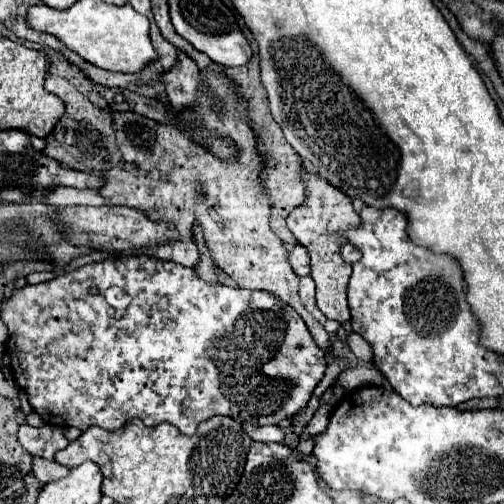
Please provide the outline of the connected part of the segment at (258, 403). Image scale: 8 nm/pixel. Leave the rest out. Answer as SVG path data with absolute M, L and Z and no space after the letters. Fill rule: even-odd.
M127 256L119 260L93 262L69 274L57 276L49 282L41 282L35 286L27 284L3 300L1 322L9 330L9 354L11 354L9 368L11 368L13 380L17 382L21 390L25 390L31 408L43 418L43 422L61 426L61 428L75 426L79 430L87 430L89 426L99 426L105 430L117 430L131 418L141 418L149 426L169 422L175 428L179 428L183 434L191 436L195 434L195 428L199 426L199 422L215 414L233 416L237 420L247 420L257 426L279 424L281 420L293 418L301 408L307 406L315 386L323 380L325 368L327 368L325 352L317 346L317 342L313 342L299 314L291 306L281 302L281 298L275 298L271 292L265 292L265 290L245 290L245 288L231 288L221 282L205 282L195 274L193 268L187 268L175 262L165 262L165 260L151 258L151 256ZM111 286L119 286L131 296L131 304L125 310L111 308L105 302L105 290Z

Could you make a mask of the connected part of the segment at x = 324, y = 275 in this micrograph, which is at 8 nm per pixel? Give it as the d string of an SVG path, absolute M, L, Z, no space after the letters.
M307 172L307 198L305 202L293 210L287 216L287 228L293 232L293 236L303 244L311 258L311 276L317 284L317 306L319 310L337 322L349 320L349 308L347 308L347 282L351 276L351 264L343 262L339 256L341 244L345 242L343 232L349 226L357 226L359 214L351 206L351 198L341 194L341 190L333 188L329 182L321 180L317 174Z

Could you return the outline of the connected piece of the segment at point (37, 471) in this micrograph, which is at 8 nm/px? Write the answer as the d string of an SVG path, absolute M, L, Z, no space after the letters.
M33 456L33 474L41 484L49 484L53 480L65 478L67 472L69 472L69 468L59 464L57 460L47 460L47 458L41 458L41 456Z

